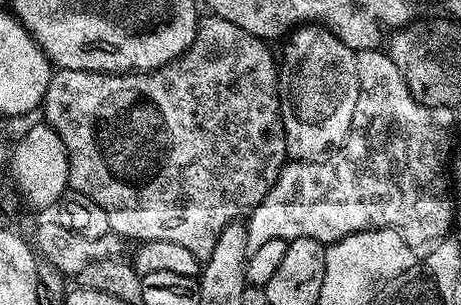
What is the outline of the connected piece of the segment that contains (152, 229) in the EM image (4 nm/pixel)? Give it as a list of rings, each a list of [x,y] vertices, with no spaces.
[[[206,16],[199,21],[198,34],[192,40],[192,44],[187,50],[183,51],[178,58],[173,58],[171,62],[163,66],[157,66],[155,70],[145,72],[103,72],[100,70],[85,71],[84,76],[79,76],[74,72],[54,72],[51,73],[50,83],[48,84],[48,92],[44,99],[44,121],[46,125],[51,126],[56,132],[56,136],[60,138],[66,149],[66,159],[68,160],[68,186],[69,189],[80,192],[84,196],[88,196],[92,200],[96,200],[96,204],[100,204],[100,208],[104,208],[105,214],[108,216],[108,224],[111,231],[117,234],[119,239],[126,240],[131,238],[131,243],[147,242],[148,240],[172,240],[176,244],[180,244],[183,248],[188,248],[188,252],[192,252],[192,256],[196,256],[200,260],[205,260],[208,256],[212,256],[212,250],[216,248],[218,234],[224,228],[228,228],[234,222],[245,219],[260,204],[260,200],[264,200],[264,196],[268,196],[268,192],[272,188],[272,184],[276,184],[276,180],[280,176],[282,167],[287,165],[288,155],[286,153],[286,142],[284,141],[284,124],[282,123],[282,109],[278,103],[278,62],[270,55],[270,50],[265,41],[256,36],[252,36],[248,32],[244,32],[244,28],[240,28],[236,24],[232,24],[223,18],[215,18]]]

